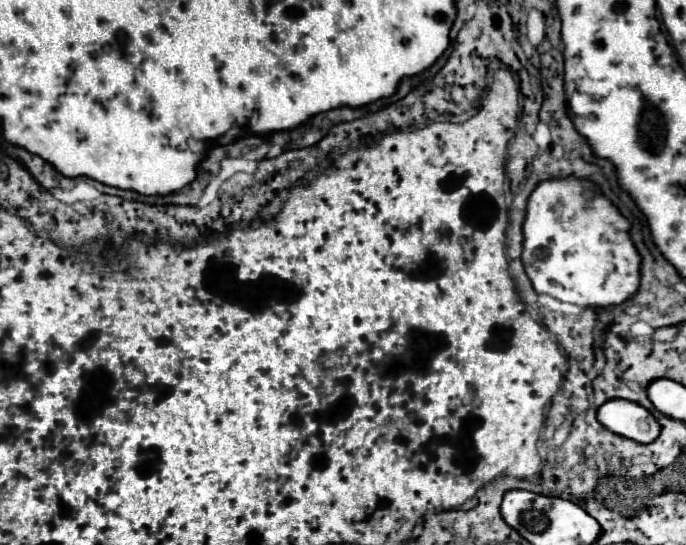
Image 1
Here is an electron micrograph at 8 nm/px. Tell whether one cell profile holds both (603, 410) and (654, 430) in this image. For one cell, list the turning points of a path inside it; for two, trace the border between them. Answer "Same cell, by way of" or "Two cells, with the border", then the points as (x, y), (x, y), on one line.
Same cell, by way of (647, 437)

